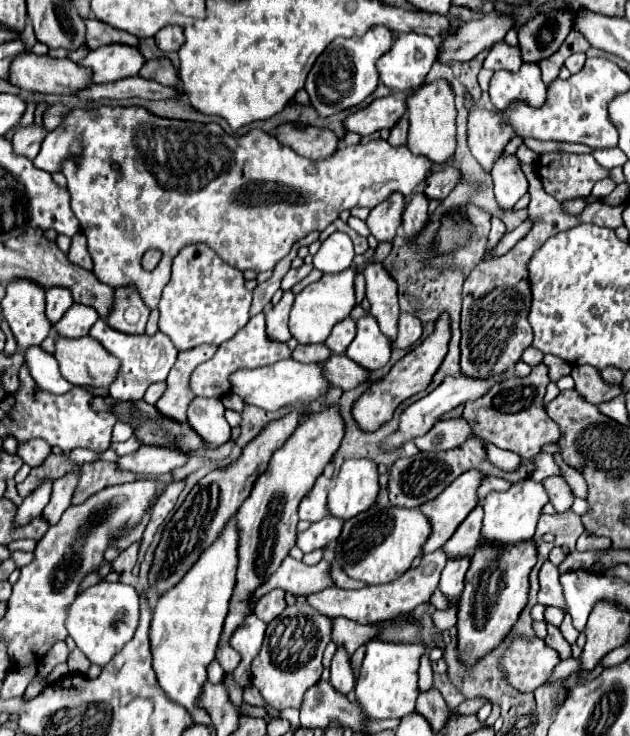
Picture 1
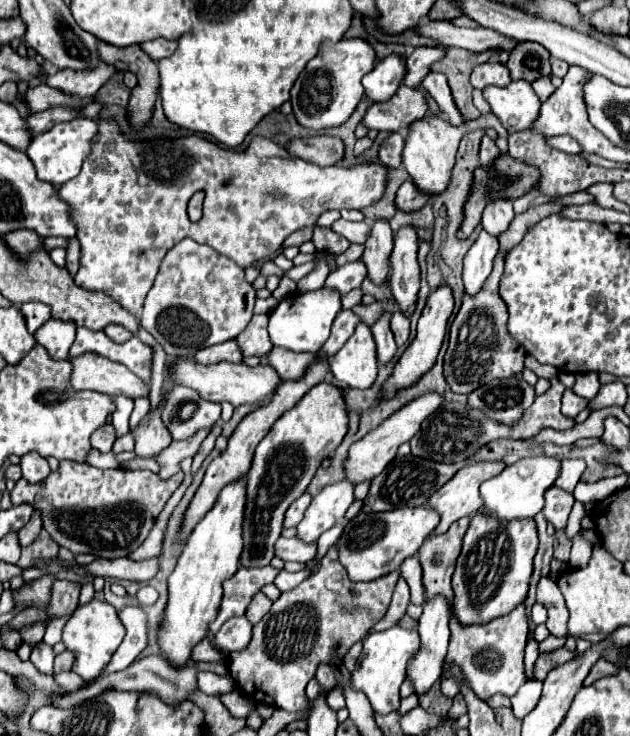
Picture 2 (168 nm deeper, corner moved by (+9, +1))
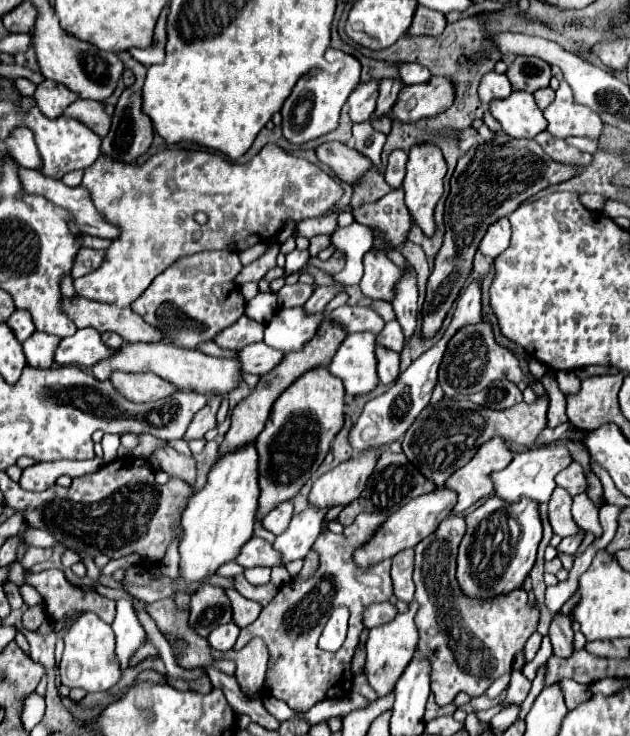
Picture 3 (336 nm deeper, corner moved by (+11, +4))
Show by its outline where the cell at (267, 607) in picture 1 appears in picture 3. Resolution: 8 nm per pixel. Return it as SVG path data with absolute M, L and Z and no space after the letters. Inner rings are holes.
M229 585L227 589L227 597L231 599L231 607L233 607L233 621L239 625L239 627L247 627L251 625L259 613L261 613L261 603L257 601L249 601L247 597L241 597L239 593L233 593L233 587Z

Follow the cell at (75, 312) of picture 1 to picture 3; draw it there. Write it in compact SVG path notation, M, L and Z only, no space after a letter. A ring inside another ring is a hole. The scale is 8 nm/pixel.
M33 333L25 343L23 351L27 357L27 363L39 369L47 369L53 365L53 353L57 351L57 341L59 337L53 337L49 333Z

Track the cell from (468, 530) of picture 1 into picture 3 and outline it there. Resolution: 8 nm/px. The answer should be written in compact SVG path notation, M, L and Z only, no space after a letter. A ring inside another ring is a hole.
M449 515L441 521L435 533L425 537L419 545L415 545L415 601L419 605L415 623L419 629L419 649L423 653L431 651L431 691L435 693L435 701L439 705L447 705L455 699L457 693L465 691L471 697L483 695L483 691L501 675L511 671L513 657L521 651L537 627L539 611L537 607L529 609L527 591L517 589L511 595L495 597L493 601L471 601L465 597L455 579L455 561L457 561L457 545L465 533L465 519L461 515Z

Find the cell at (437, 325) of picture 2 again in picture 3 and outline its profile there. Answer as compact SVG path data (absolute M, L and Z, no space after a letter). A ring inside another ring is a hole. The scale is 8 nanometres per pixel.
M499 133L487 143L471 147L455 167L451 177L451 193L445 201L445 241L435 257L435 267L427 281L427 297L423 303L421 337L433 339L457 299L465 279L471 271L473 255L483 239L487 227L497 219L513 213L525 199L537 195L541 189L567 181L579 171L569 165L555 163L533 139L513 139Z

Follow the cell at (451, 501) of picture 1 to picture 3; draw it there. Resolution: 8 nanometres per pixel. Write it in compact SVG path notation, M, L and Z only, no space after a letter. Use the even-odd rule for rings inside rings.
M495 437L481 445L475 457L461 469L457 469L445 483L447 489L457 493L457 505L453 507L453 515L461 515L479 499L489 497L493 493L493 483L489 479L491 471L505 469L513 459L509 445Z

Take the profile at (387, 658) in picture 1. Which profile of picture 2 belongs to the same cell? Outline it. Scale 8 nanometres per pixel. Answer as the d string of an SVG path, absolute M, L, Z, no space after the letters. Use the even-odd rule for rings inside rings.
M393 626L385 632L371 634L363 640L363 652L359 656L359 668L351 676L353 688L365 692L369 698L373 712L377 714L391 714L399 708L399 688L405 682L405 670L407 660L415 654L415 648L419 648L419 634L415 630L405 630L401 626Z

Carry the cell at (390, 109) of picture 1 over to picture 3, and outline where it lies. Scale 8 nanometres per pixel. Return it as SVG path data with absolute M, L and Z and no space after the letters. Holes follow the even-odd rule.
M431 77L431 81L421 83L421 85L405 85L399 91L399 97L393 109L387 113L387 117L393 121L401 121L401 123L417 123L419 119L439 115L443 109L447 109L453 103L453 97L455 97L453 85L449 83L447 77Z

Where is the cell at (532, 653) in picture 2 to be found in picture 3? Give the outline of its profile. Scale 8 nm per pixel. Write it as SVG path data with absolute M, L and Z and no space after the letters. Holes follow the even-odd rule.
M515 669L511 673L511 683L507 687L507 697L505 697L505 703L523 703L523 699L527 697L531 689L531 681L523 675L521 669Z

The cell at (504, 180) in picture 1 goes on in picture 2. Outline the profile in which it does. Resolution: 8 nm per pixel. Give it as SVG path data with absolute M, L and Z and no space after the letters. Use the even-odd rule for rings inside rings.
M497 200L497 204L489 204L485 208L483 218L481 218L481 226L487 234L499 236L509 228L513 216L515 216L515 212L511 206L511 200L503 200L503 202Z

